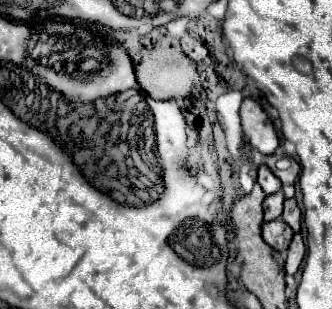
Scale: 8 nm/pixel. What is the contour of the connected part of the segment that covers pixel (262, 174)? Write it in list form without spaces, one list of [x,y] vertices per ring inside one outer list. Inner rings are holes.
[[[266,165],[258,167],[258,183],[266,195],[272,195],[282,189],[282,181]]]

